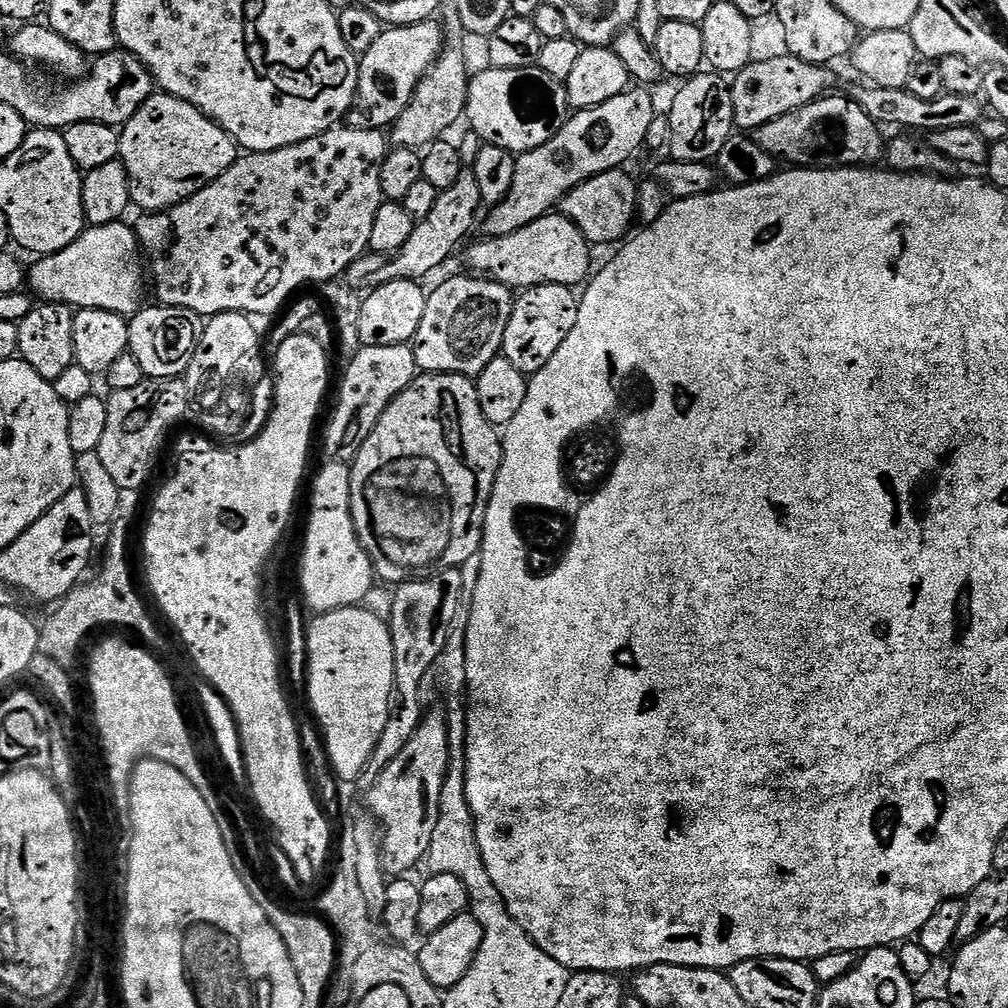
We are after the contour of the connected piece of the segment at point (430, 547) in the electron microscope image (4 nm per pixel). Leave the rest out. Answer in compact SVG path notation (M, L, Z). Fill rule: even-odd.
M441 372L439 374L420 374L413 382L378 418L378 426L362 442L362 450L358 450L356 459L351 461L352 477L350 478L350 510L352 511L352 521L354 530L362 542L362 546L369 550L375 550L380 547L380 552L396 568L424 568L420 570L432 570L437 566L440 568L460 568L468 559L475 557L480 551L480 543L484 537L484 519L488 503L494 490L496 475L500 469L500 463L504 457L504 446L501 433L497 425L491 424L482 414L482 406L478 402L476 385L469 377L453 376L450 372Z

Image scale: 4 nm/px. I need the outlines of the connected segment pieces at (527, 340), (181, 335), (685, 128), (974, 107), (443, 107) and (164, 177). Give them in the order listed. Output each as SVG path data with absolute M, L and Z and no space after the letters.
M543 284L533 288L525 288L515 297L510 322L506 322L504 347L502 354L510 363L522 370L531 378L554 354L558 354L558 346L566 342L566 334L574 330L574 322L578 322L580 302L577 293L561 284Z
M141 307L128 325L128 352L142 366L145 377L154 380L174 380L183 377L190 358L200 341L202 317L185 308Z
M706 70L683 84L666 114L671 132L669 155L678 161L711 161L735 129L731 83L721 73Z
M861 85L849 89L848 95L852 100L859 102L864 112L870 114L873 121L882 126L890 124L904 126L906 128L903 129L906 130L933 132L938 129L973 127L984 116L983 105L977 97L945 93L937 99L922 99L910 94L907 89Z
M452 46L445 47L440 58L432 63L432 68L424 75L422 82L412 95L410 106L402 110L390 129L390 140L397 148L414 148L423 150L445 135L447 128L461 123L468 107L468 82L470 71L464 56Z
M153 94L141 108L122 125L120 132L119 160L123 162L124 169L130 182L132 204L144 209L145 213L163 212L181 204L198 190L202 190L210 182L214 182L238 158L238 145L236 141L212 121L210 116L202 114L190 102L177 96L167 94Z

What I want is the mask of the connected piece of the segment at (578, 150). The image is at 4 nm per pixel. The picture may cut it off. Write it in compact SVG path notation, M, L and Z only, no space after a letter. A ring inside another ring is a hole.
M636 86L627 92L618 94L618 98L610 98L610 102L602 102L602 106L579 109L575 114L569 115L562 130L558 130L558 134L554 134L554 138L550 138L550 142L546 142L546 146L538 146L529 152L519 153L516 156L514 182L510 186L506 198L502 198L502 202L491 205L489 212L492 213L488 217L486 217L487 215L483 217L482 228L484 224L485 233L488 236L514 234L514 230L522 230L522 226L530 226L530 222L549 215L571 188L576 188L582 182L603 172L623 169L624 163L639 148L645 147L646 130L650 130L650 122L654 122L654 118L658 114L658 108L648 92L651 91Z

